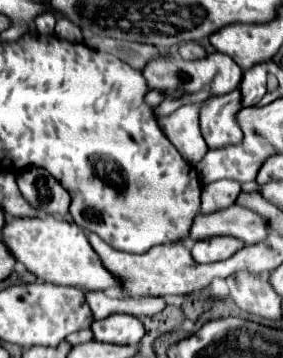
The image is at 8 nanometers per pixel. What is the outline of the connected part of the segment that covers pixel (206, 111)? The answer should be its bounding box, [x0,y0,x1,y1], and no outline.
[201,89,243,149]

